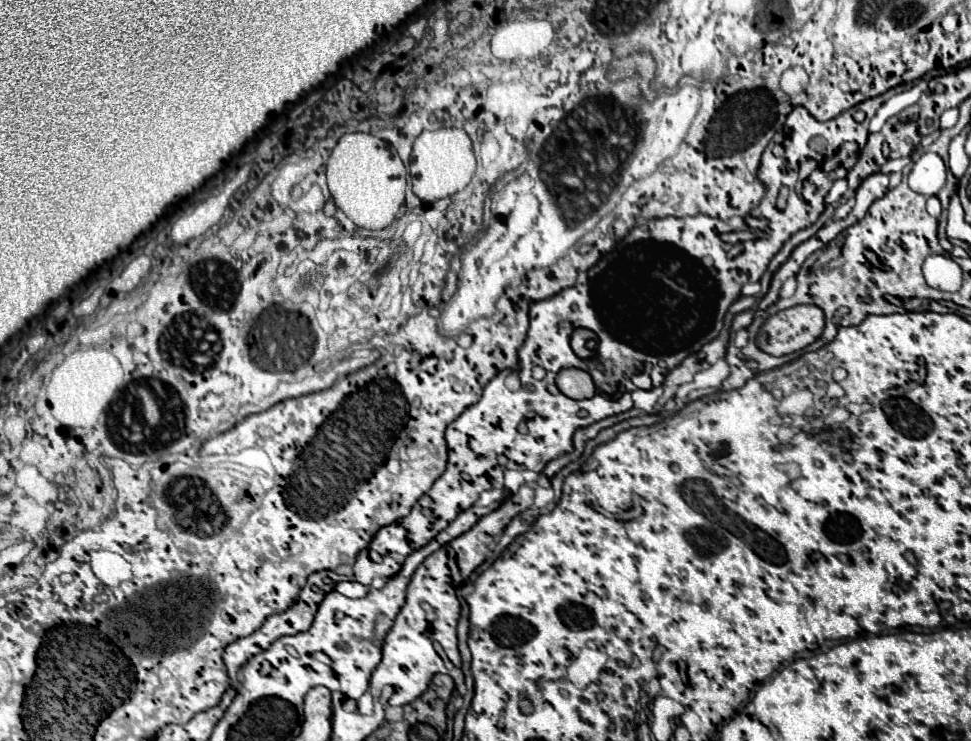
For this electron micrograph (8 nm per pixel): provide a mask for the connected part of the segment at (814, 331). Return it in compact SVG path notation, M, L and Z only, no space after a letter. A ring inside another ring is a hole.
M793 306L767 318L757 334L757 346L771 356L785 356L815 342L825 328L819 306Z

